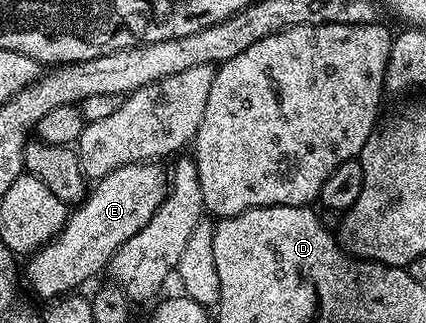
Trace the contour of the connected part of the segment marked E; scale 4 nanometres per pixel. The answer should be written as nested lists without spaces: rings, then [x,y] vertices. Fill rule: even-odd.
[[[157,163],[124,165],[100,178],[94,184],[97,186],[88,190],[85,200],[66,216],[64,227],[32,254],[26,265],[24,262],[23,281],[35,296],[57,299],[80,290],[77,288],[84,281],[108,266],[119,246],[147,227],[151,215],[165,202],[167,192],[167,173],[159,166]]]

